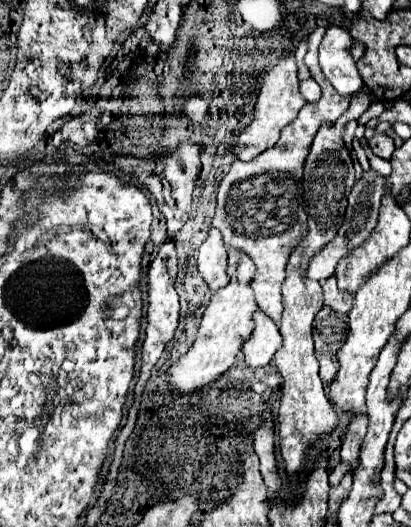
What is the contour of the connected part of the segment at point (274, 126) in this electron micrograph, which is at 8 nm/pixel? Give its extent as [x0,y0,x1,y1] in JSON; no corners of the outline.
[235,54,305,160]

